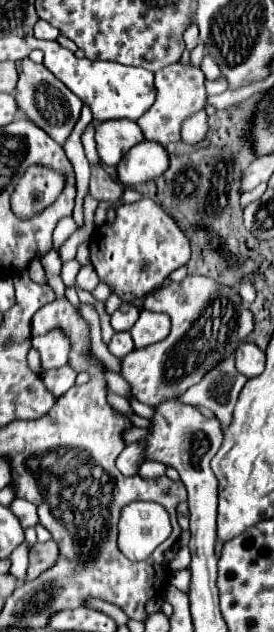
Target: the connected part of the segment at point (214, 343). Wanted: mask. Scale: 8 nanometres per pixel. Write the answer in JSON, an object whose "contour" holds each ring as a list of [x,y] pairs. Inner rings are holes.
{"contour":[[[189,275],[181,283],[169,283],[159,287],[157,291],[145,297],[143,309],[167,313],[171,317],[171,333],[159,341],[157,345],[149,345],[147,349],[134,349],[122,359],[121,375],[131,385],[131,393],[145,405],[157,407],[163,401],[175,399],[183,395],[191,385],[197,385],[205,373],[217,367],[223,359],[235,353],[235,349],[253,333],[255,321],[253,313],[243,305],[237,289],[221,285],[219,281],[203,275]]]}

